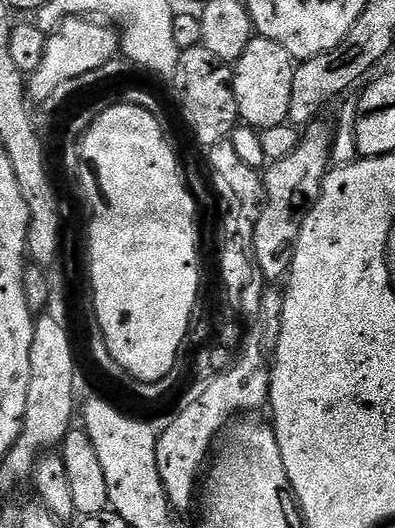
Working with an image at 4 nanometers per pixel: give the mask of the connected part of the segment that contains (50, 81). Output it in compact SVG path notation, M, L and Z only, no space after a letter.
M93 18L62 20L46 39L43 62L39 64L39 70L35 70L28 77L28 99L33 102L45 101L52 92L59 90L59 86L63 86L63 82L71 82L71 78L79 78L83 74L99 70L108 60L114 59L118 52L119 40L112 27Z

